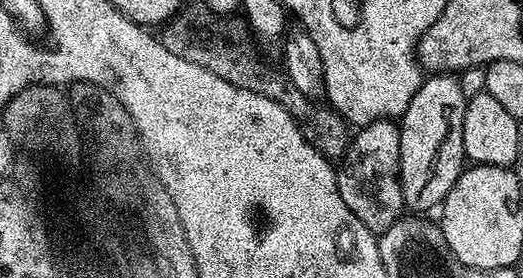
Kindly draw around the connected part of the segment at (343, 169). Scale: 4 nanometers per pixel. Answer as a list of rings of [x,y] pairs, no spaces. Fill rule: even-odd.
[[[380,118],[362,126],[352,135],[349,149],[345,151],[345,157],[340,159],[336,167],[339,196],[343,196],[343,204],[347,204],[347,208],[351,208],[351,212],[355,212],[355,216],[359,216],[359,220],[363,220],[363,224],[367,224],[367,228],[374,232],[391,228],[391,224],[395,224],[406,209],[401,191],[401,169],[399,168],[400,135],[400,125],[388,118]]]

